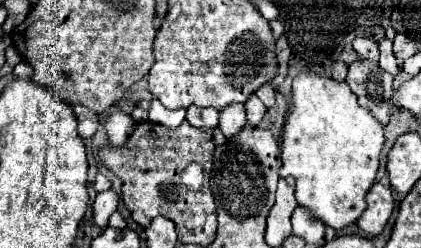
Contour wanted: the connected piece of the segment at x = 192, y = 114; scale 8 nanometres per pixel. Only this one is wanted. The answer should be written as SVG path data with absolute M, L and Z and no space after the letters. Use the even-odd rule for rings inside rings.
M190 106L186 110L186 120L192 126L202 128L202 130L214 130L218 126L218 116L220 116L220 112L218 110L212 110L212 108L196 108L196 106Z

